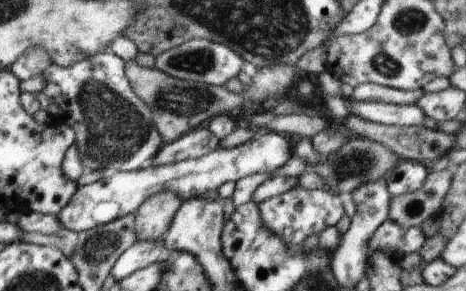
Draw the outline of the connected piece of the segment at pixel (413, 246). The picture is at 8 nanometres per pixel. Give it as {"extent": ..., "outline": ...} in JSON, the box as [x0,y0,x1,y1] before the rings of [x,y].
{"extent":[368,219,426,259],"outline":[[[388,219],[372,234],[368,248],[370,248],[370,254],[380,250],[396,259],[402,259],[406,254],[419,252],[426,239],[420,227],[410,227],[404,230],[394,220]]]}

